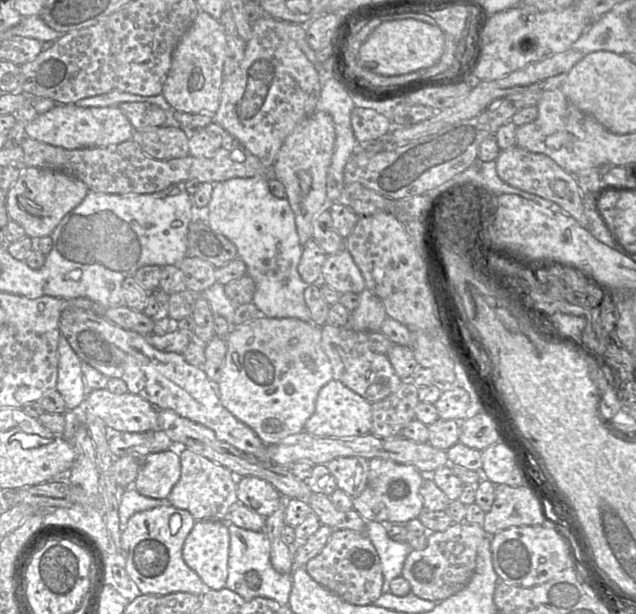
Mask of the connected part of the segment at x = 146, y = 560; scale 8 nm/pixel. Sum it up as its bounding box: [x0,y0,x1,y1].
[114,505,213,596]

